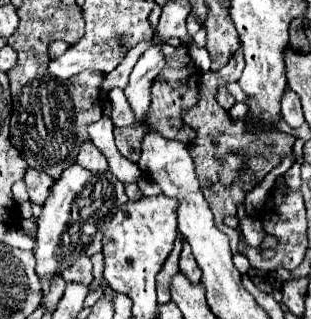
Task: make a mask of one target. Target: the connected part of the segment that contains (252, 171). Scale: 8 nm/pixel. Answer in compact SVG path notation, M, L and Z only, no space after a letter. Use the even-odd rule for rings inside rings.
M239 48L237 54L229 60L227 66L223 66L217 72L205 72L199 78L199 100L197 100L197 104L193 108L183 110L183 114L181 114L183 122L197 132L195 140L187 144L187 150L189 150L189 156L193 158L193 162L195 162L195 174L197 174L197 180L201 184L201 192L203 192L203 196L205 196L211 212L213 212L215 224L221 230L225 228L223 218L225 216L235 216L237 204L244 203L246 194L255 187L255 184L259 184L265 178L267 172L272 170L273 166L277 166L281 162L281 158L287 152L291 152L293 142L295 142L295 136L283 134L283 132L273 132L263 122L261 122L261 130L249 130L247 118L235 120L227 114L227 110L223 110L217 104L217 100L215 100L217 90L221 86L225 86L227 82L239 80L239 76L243 72L243 66L245 66L245 62L241 58L241 48ZM231 150L241 152L243 156L247 156L247 166L241 170L241 178L237 182L233 182L231 188L225 188L225 186L219 184L217 172L221 168L223 156Z

